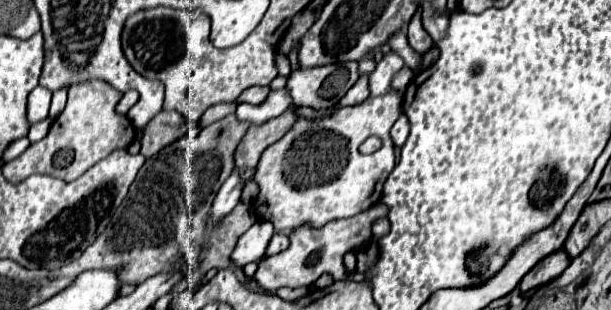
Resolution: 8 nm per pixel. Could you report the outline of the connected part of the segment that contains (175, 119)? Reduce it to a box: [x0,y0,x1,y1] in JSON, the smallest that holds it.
[141,110,191,158]

